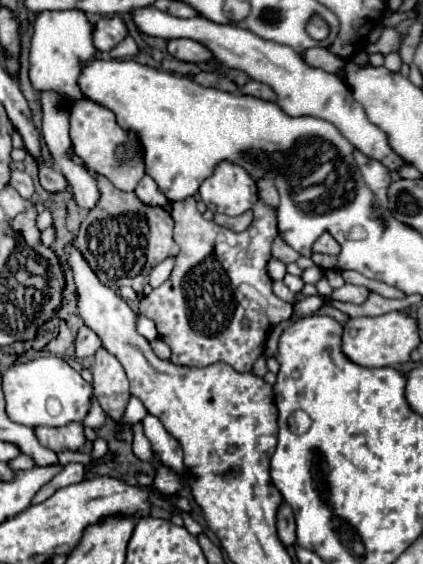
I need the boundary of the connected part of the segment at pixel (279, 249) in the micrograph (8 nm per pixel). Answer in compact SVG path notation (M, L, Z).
M280 238L274 240L272 244L272 258L284 262L284 264L290 264L290 262L296 262L300 258L300 254L296 254L296 250L292 250L288 244L280 242Z

